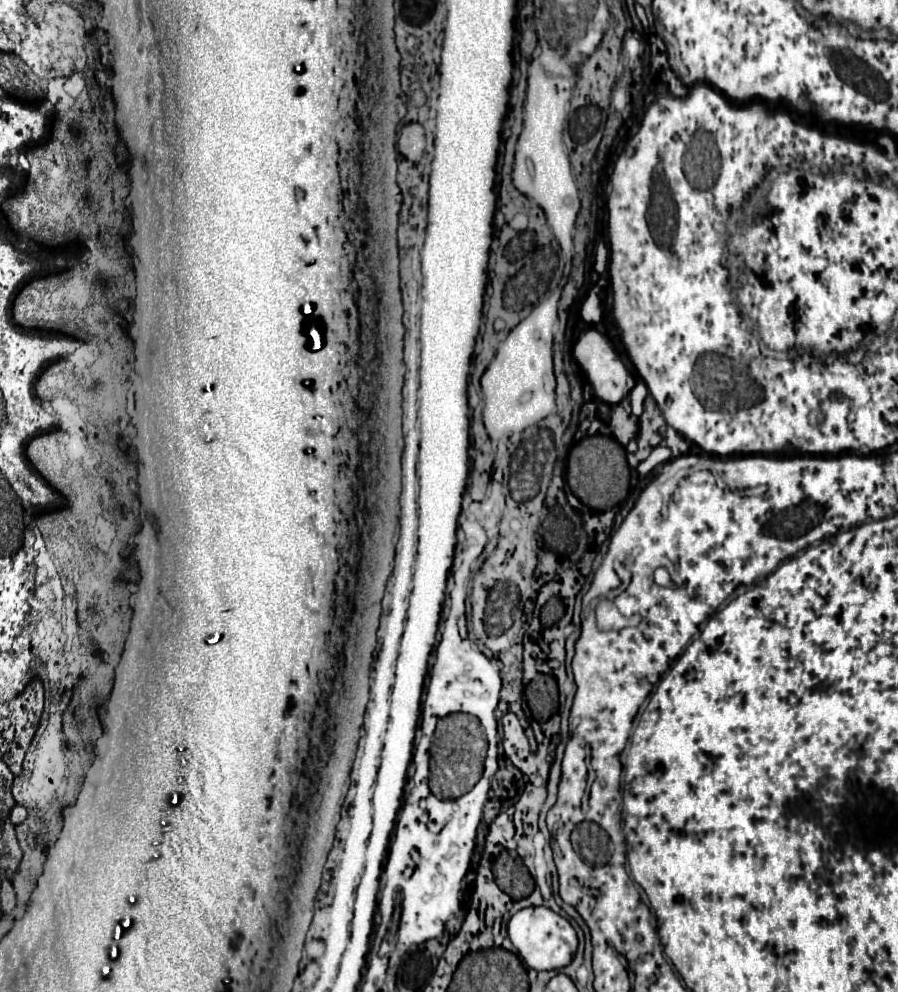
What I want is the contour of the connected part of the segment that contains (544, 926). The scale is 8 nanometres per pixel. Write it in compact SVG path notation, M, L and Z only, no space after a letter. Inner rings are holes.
M530 906L530 908L516 912L508 924L508 936L514 948L518 950L520 958L526 962L526 966L534 970L564 968L572 962L578 950L578 936L572 924L546 906Z

